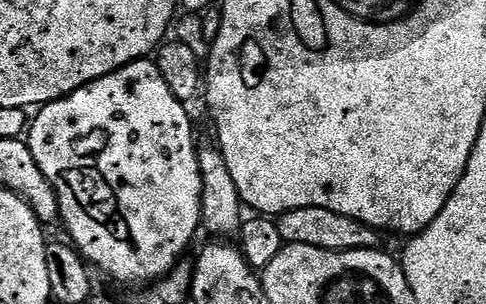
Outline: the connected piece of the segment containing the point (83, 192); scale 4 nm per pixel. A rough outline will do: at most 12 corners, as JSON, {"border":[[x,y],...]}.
{"border":[[157,63],[27,129],[68,239],[145,286],[202,227],[199,144]]}

